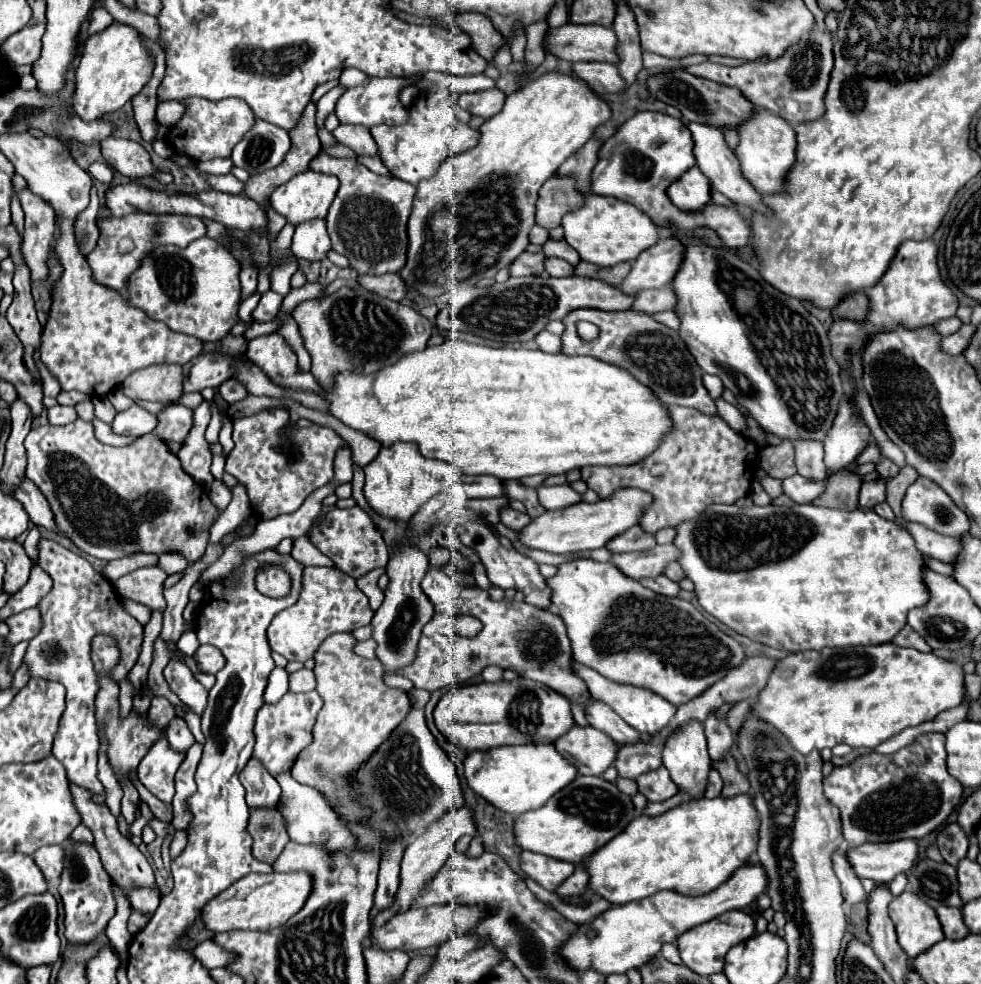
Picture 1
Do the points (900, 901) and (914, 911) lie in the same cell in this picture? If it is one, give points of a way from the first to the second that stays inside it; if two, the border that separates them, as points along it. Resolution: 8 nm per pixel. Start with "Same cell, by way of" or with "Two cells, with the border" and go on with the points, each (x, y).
Same cell, by way of (913, 916)

